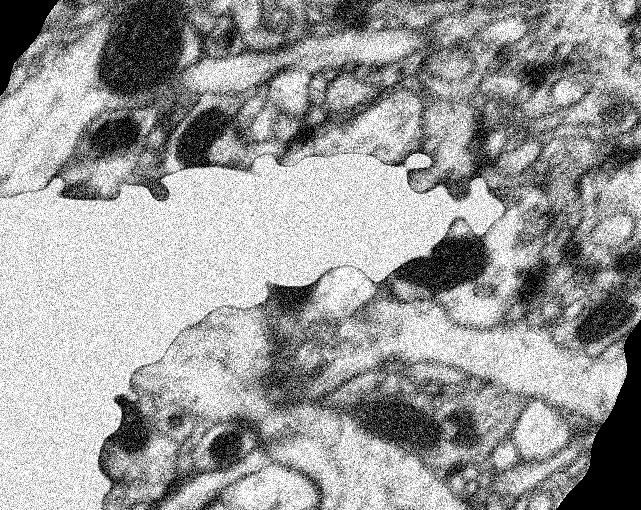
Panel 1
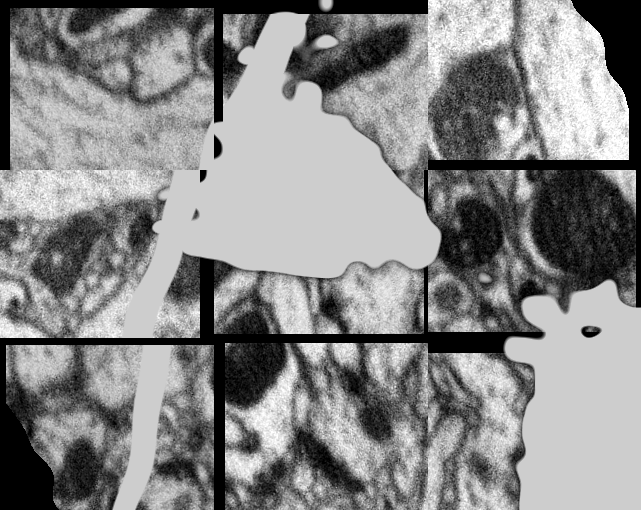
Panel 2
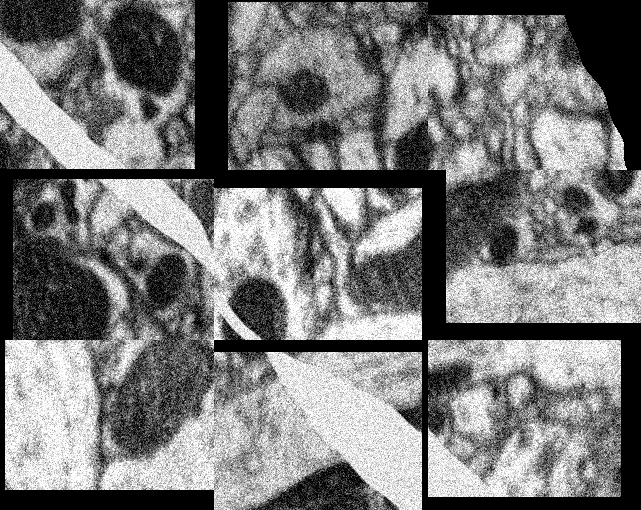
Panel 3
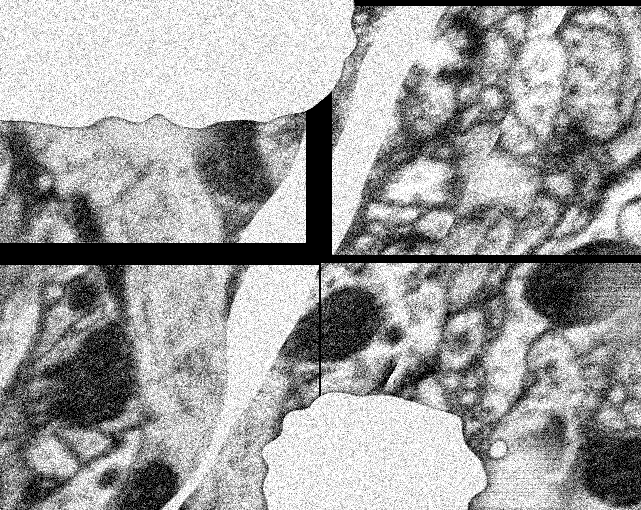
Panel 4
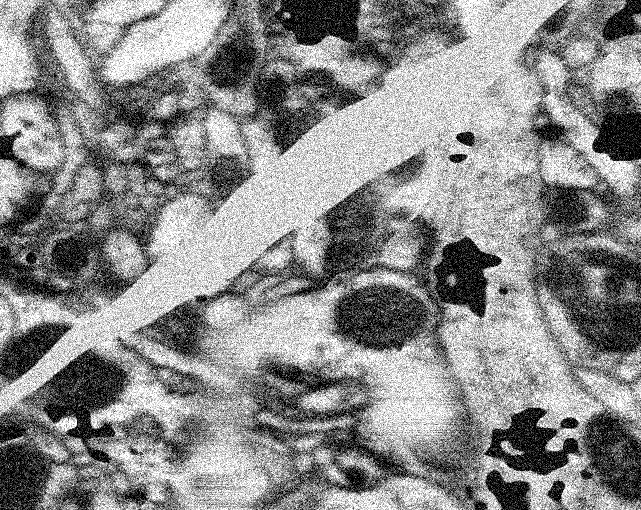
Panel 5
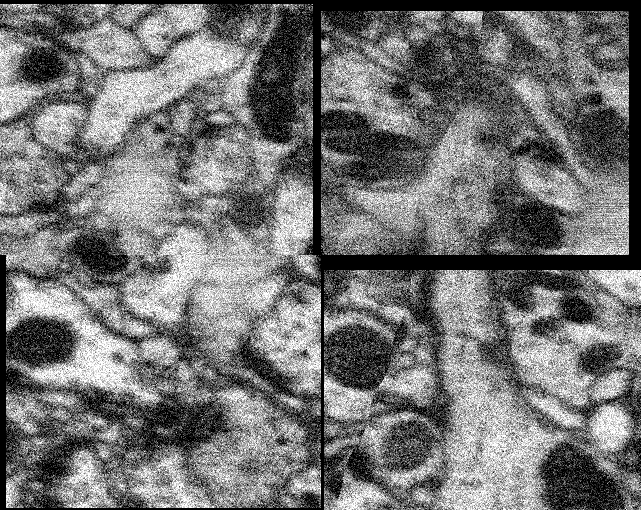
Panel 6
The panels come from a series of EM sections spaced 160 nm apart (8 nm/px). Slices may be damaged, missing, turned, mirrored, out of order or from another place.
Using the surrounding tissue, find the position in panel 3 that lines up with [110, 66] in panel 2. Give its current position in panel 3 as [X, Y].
[527, 403]

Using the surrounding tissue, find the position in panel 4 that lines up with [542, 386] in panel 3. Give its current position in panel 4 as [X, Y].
[26, 168]

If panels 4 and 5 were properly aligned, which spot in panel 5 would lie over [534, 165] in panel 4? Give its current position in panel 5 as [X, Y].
[73, 218]

